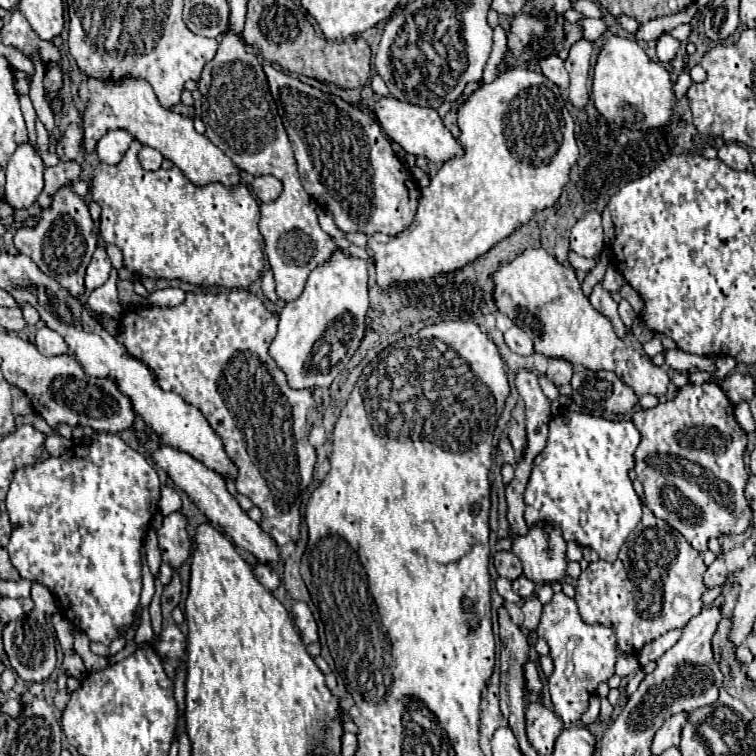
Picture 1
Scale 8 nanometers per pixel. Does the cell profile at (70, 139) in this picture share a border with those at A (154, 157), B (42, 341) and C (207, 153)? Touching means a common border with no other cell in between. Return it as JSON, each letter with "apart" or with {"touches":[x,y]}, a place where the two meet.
{"A":"apart","B":"apart","C":{"touches":[81,138]}}

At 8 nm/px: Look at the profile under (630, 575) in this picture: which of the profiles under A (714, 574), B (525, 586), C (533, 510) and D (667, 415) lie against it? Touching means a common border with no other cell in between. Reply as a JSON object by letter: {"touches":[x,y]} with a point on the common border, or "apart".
{"A":{"touches":[703,578]},"B":"apart","C":{"touches":[626,538]},"D":{"touches":[672,528]}}

